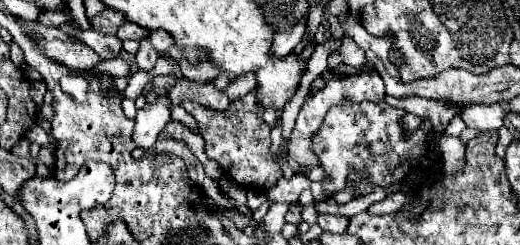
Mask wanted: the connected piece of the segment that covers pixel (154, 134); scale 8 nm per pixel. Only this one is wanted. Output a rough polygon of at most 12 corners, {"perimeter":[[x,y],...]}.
{"perimeter":[[161,96],[135,116],[133,140],[151,148],[171,120],[169,98]]}

